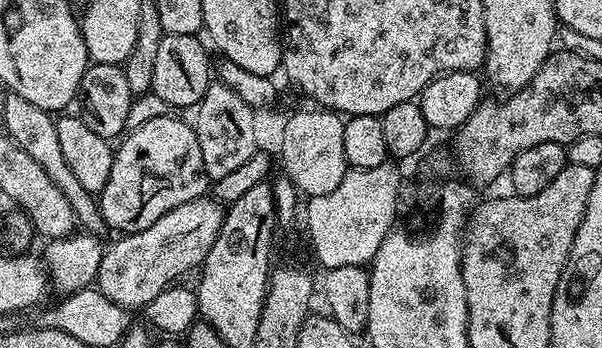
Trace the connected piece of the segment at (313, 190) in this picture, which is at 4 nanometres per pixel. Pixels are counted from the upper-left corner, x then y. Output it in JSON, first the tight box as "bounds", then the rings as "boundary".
{"bounds":[281,110,347,198],"boundary":[[[332,110],[313,111],[317,112],[295,113],[281,132],[281,152],[285,155],[284,175],[293,181],[298,193],[309,198],[330,194],[343,181],[347,169],[343,154],[345,120]]]}

